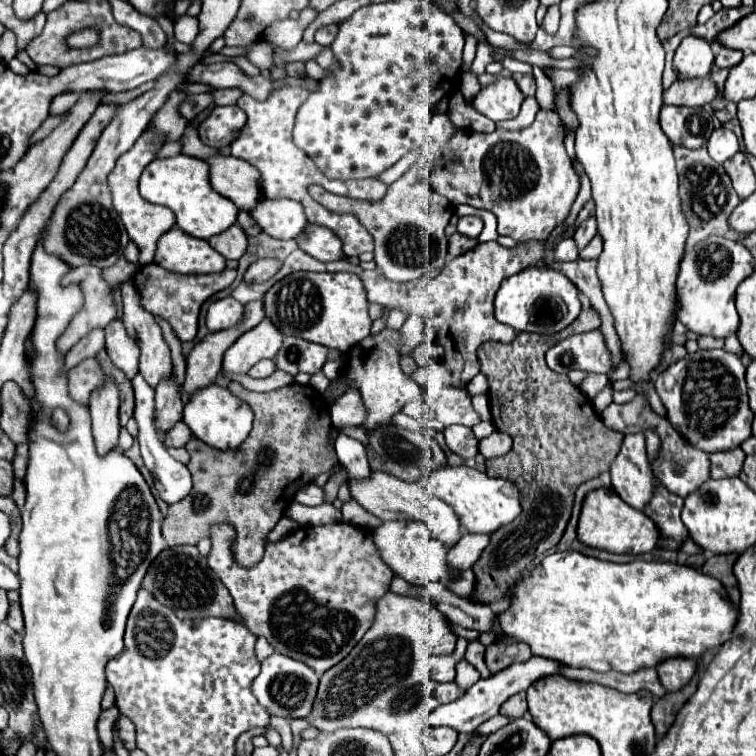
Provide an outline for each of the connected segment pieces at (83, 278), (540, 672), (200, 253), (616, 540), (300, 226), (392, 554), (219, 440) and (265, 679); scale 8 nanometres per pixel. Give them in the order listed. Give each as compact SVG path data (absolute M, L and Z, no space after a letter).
M80 266L70 270L62 278L62 286L78 284L84 294L84 306L68 324L64 334L58 338L56 348L58 354L64 356L82 336L86 336L92 328L104 328L116 318L114 298L110 298L108 286L102 280L102 270L96 266Z
M532 656L530 660L526 662L516 662L496 674L492 674L490 678L482 678L478 680L462 698L446 704L446 706L438 706L430 716L428 716L428 722L430 726L440 726L440 724L446 724L446 726L452 726L456 728L458 732L466 732L466 734L472 734L482 722L486 722L488 718L496 716L500 706L512 698L514 694L522 692L522 690L528 690L530 684L538 682L540 678L546 678L546 676L554 676L554 674L560 674L562 670L562 664L560 662L552 662L548 658L540 658L540 656Z
M180 228L168 230L158 240L156 264L178 274L210 274L222 272L226 260L220 258L206 240L184 234Z
M596 488L586 494L578 520L578 540L586 546L600 548L614 554L646 554L656 548L660 542L660 534L656 534L656 526L644 518L636 508L626 506L622 498L610 488Z
M260 198L250 212L256 224L272 238L290 240L296 238L308 224L300 204L288 198Z
M384 522L374 530L374 544L380 554L380 558L390 566L390 570L404 578L408 584L424 586L428 582L440 582L444 560L446 560L446 548L432 538L432 532L424 522Z
M210 384L208 388L200 388L190 396L190 402L184 406L184 422L192 434L208 446L232 450L238 448L252 430L252 408L234 396L228 388Z
M272 654L262 660L262 672L254 682L254 694L258 702L274 716L284 718L306 718L312 710L312 702L318 690L318 674L304 662L292 660L284 654Z

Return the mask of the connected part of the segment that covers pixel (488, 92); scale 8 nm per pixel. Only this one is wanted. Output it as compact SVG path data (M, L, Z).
M500 78L494 84L482 88L474 98L472 106L488 116L494 122L516 118L520 106L524 102L524 94L512 78Z

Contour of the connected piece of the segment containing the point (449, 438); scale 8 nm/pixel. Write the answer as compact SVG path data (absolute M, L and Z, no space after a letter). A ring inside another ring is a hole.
M452 424L452 426L446 426L442 432L444 432L446 444L448 444L448 448L452 452L460 454L462 458L476 456L476 452L478 452L478 440L472 434L472 428L462 426L462 424Z

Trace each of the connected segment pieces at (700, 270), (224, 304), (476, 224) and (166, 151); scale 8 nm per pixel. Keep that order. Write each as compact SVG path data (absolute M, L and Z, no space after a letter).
M708 236L698 242L680 262L678 276L678 302L682 304L678 320L694 334L728 338L736 334L738 314L734 306L734 294L738 284L754 270L754 258L750 250L734 240L722 236Z
M226 296L222 300L216 300L210 304L208 308L208 316L206 316L206 324L210 332L218 332L224 328L232 328L236 322L240 322L244 310L244 306L240 302L236 302L232 296Z
M462 216L458 220L458 232L468 238L478 238L482 232L482 218L478 216Z
M181 139L175 142L167 142L156 154L156 158L176 156L181 153L181 149L182 149Z

